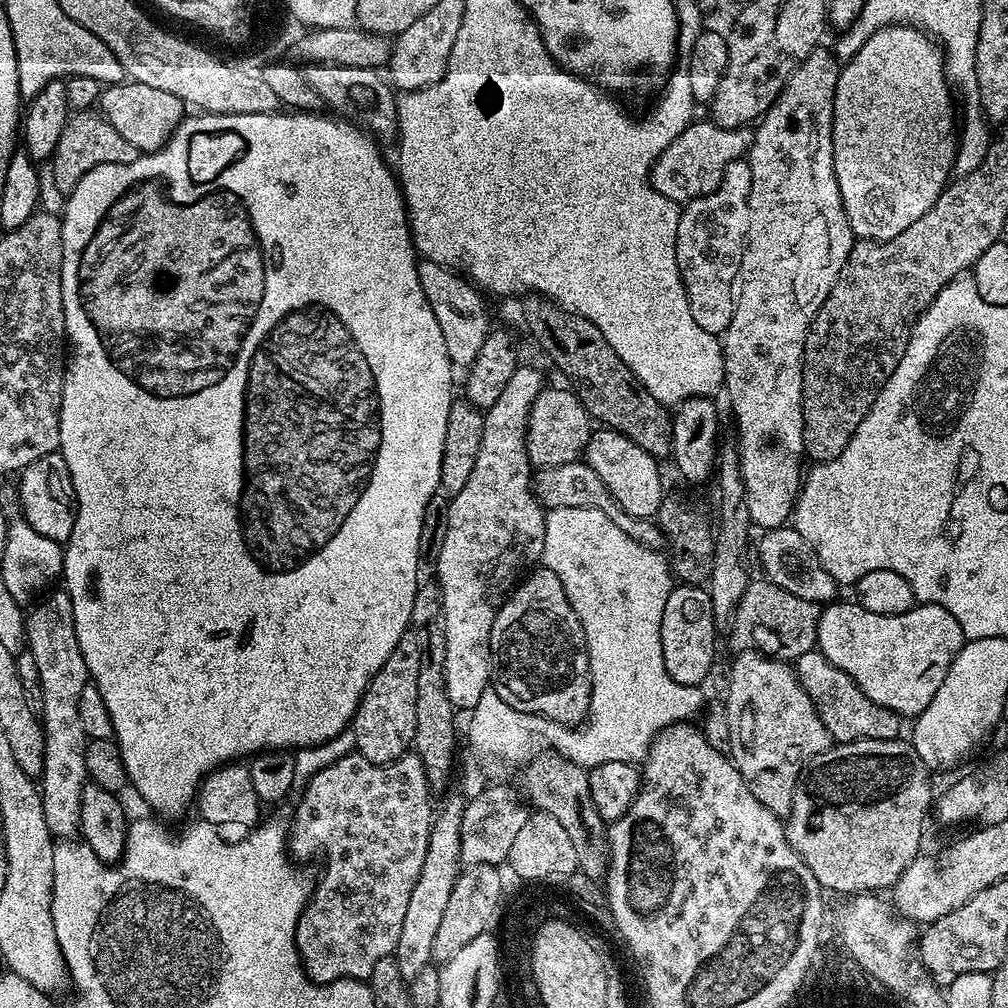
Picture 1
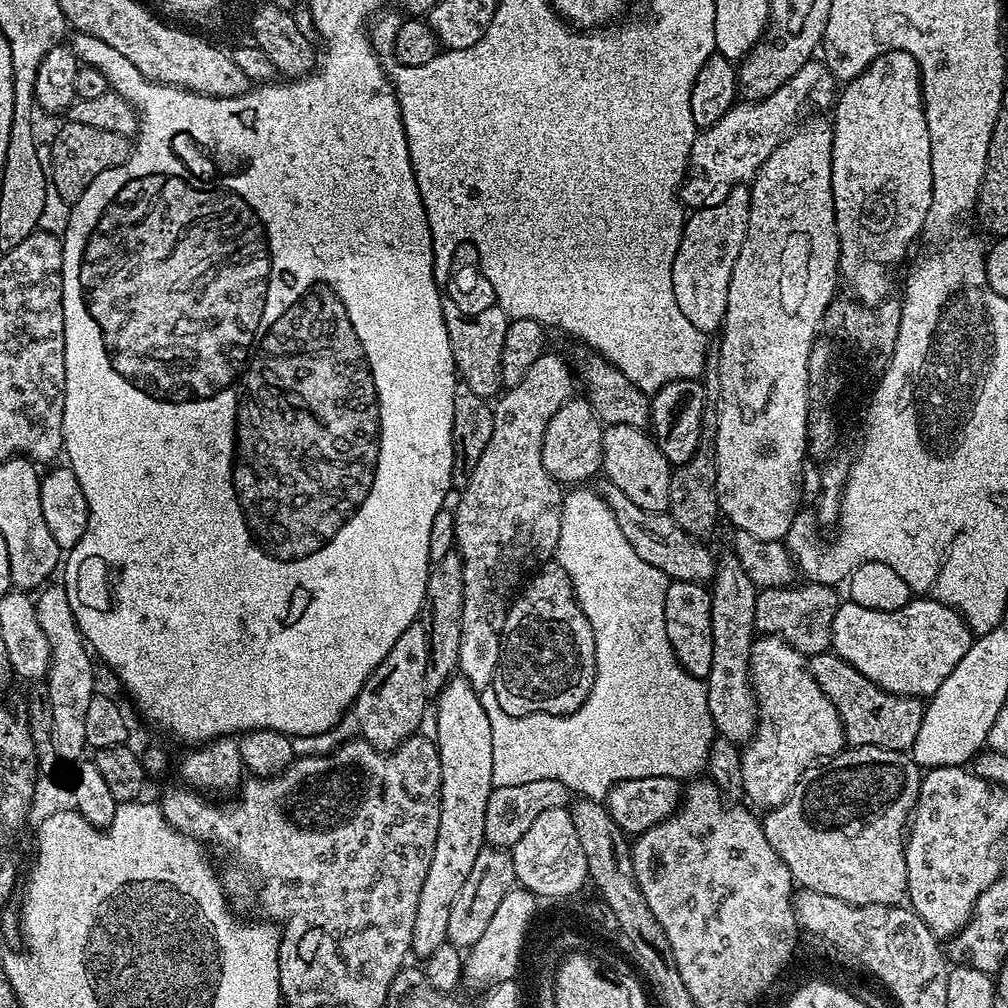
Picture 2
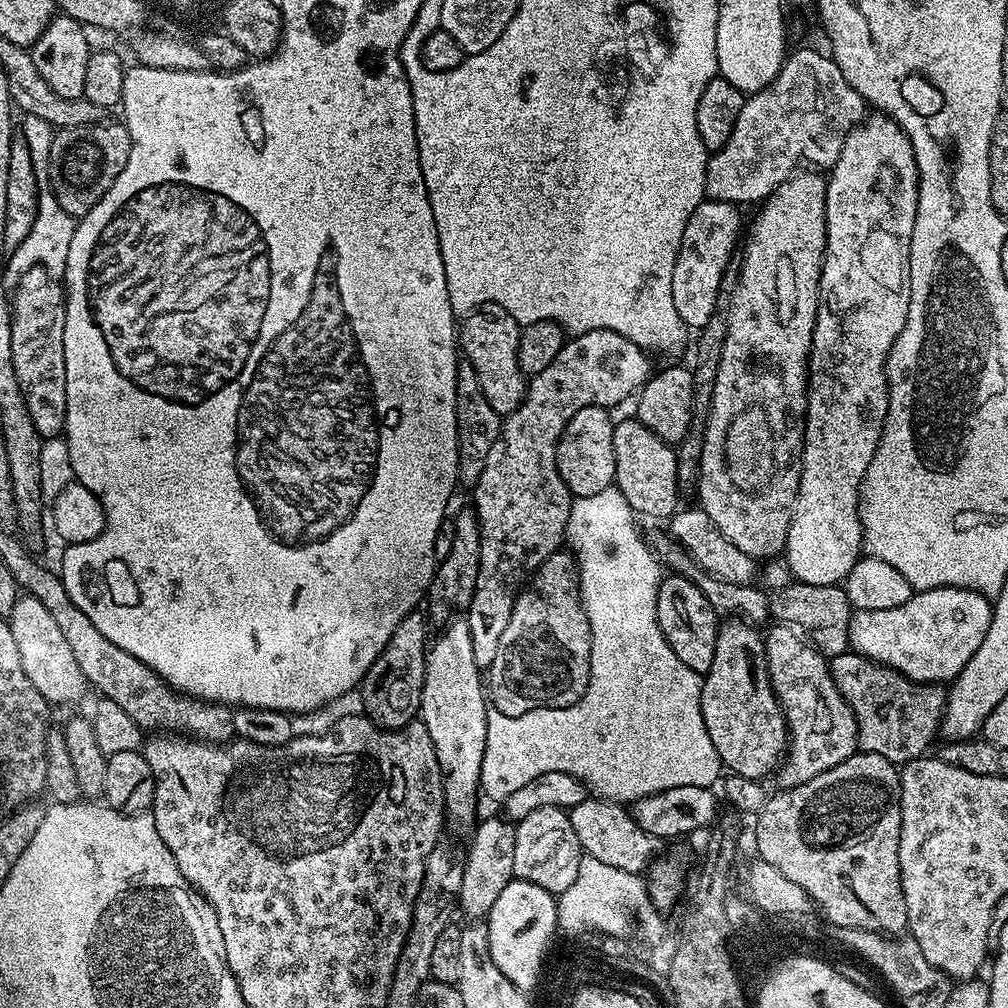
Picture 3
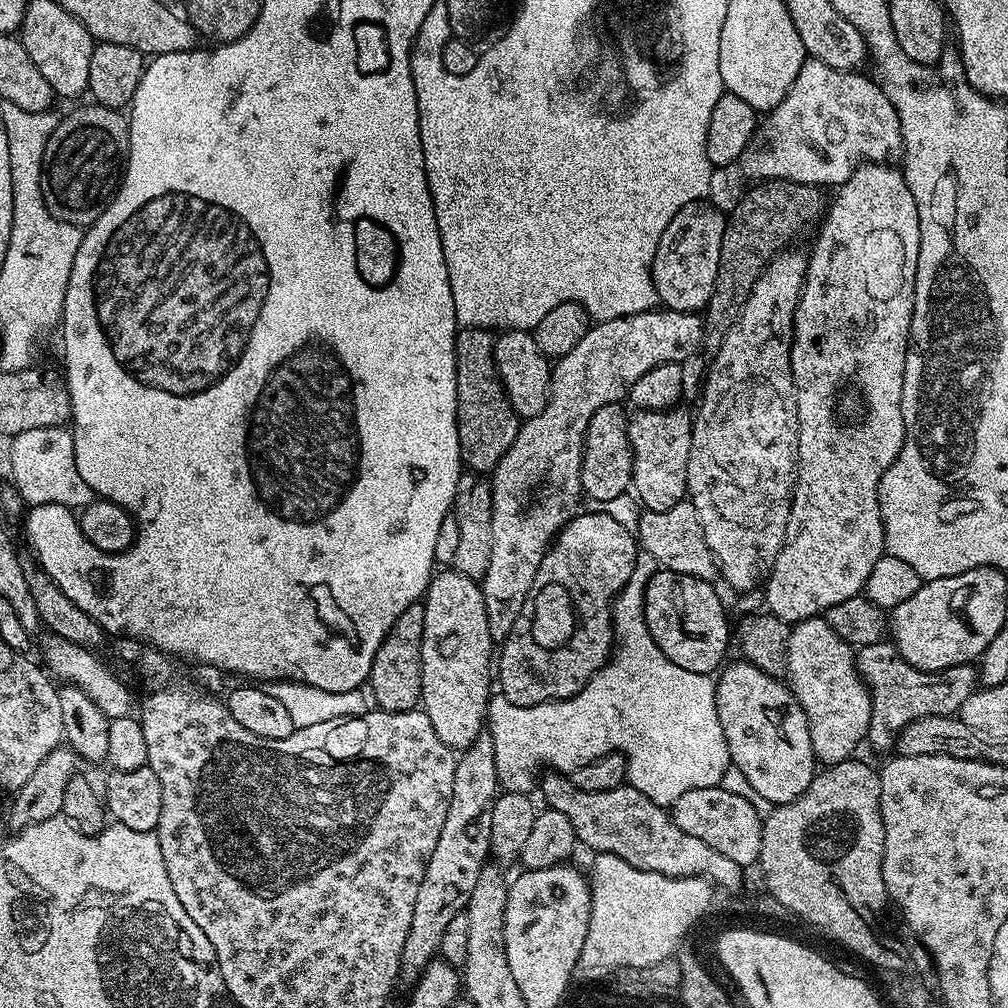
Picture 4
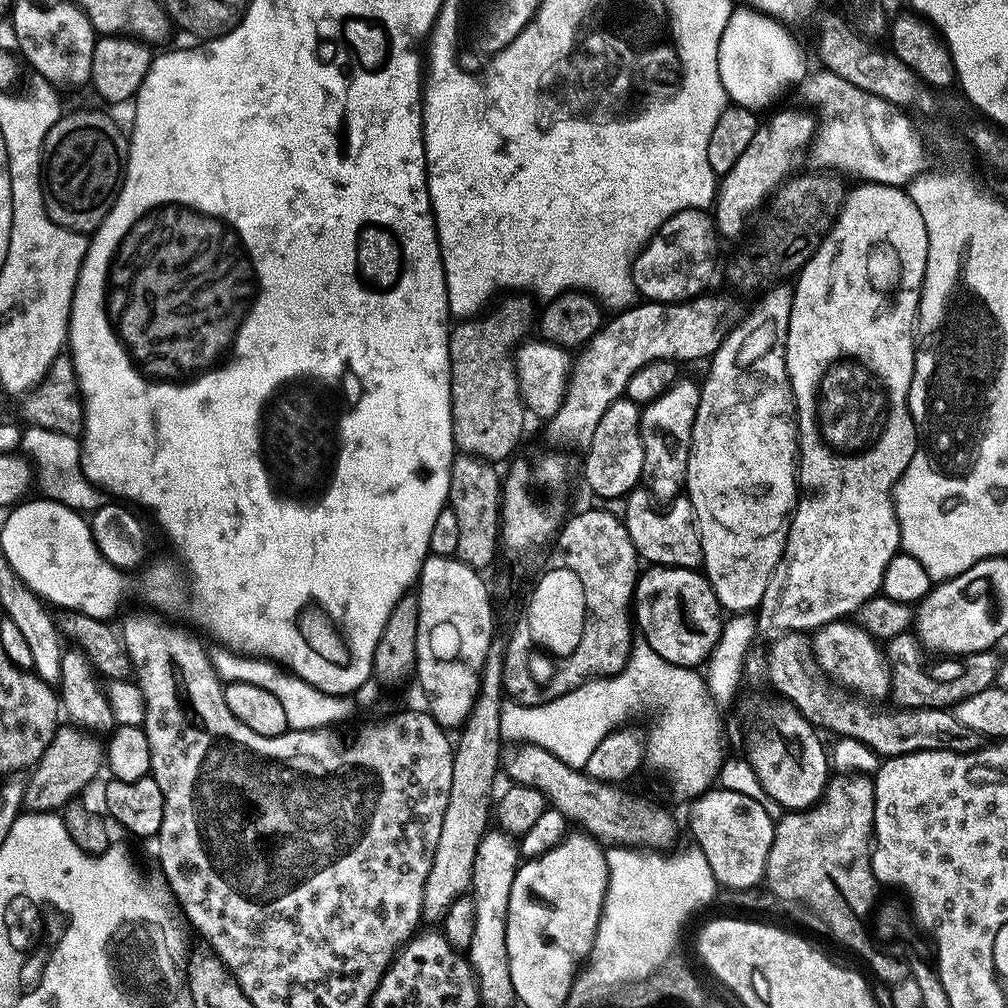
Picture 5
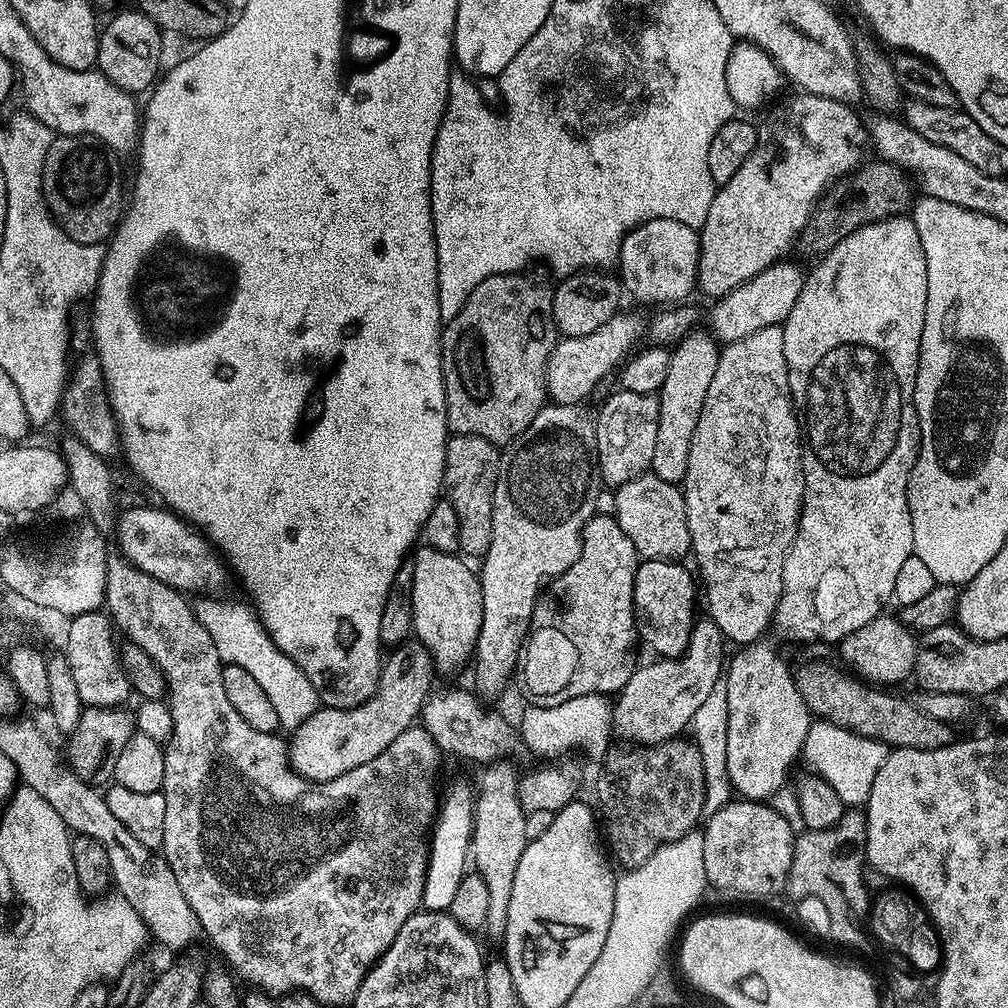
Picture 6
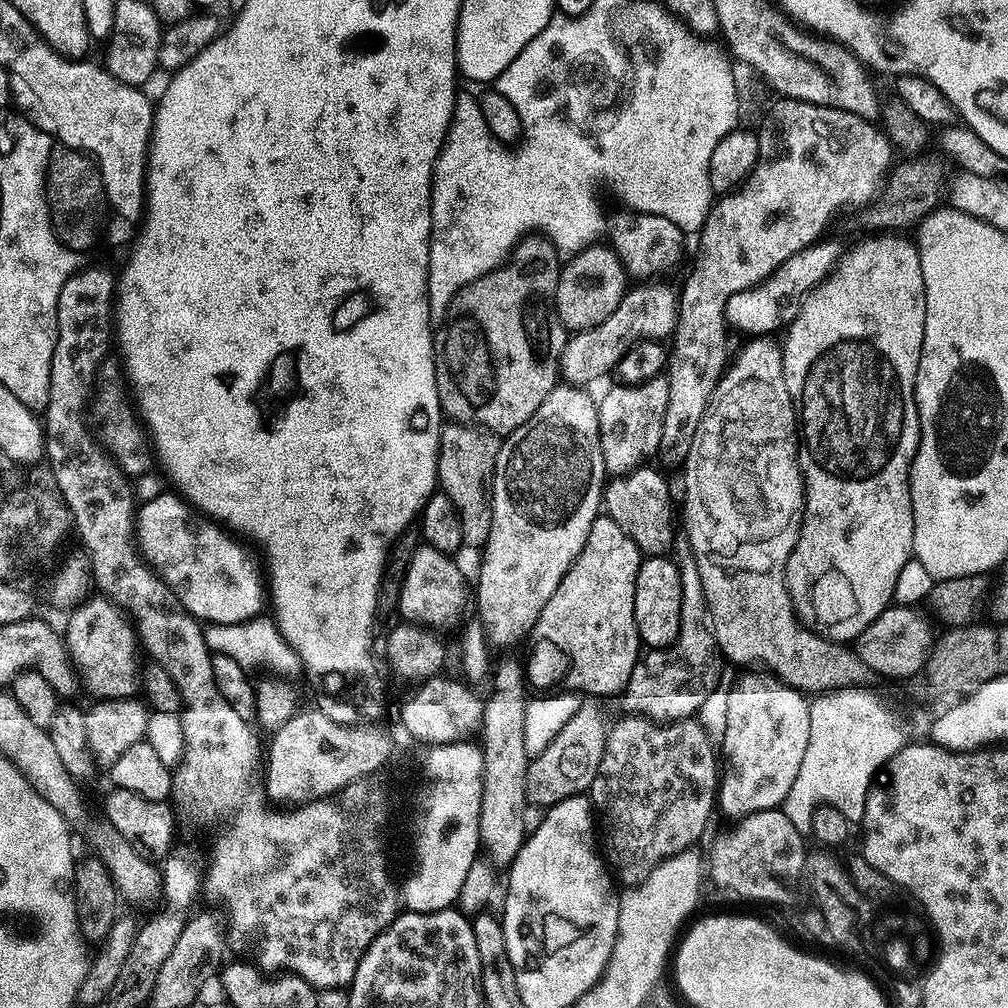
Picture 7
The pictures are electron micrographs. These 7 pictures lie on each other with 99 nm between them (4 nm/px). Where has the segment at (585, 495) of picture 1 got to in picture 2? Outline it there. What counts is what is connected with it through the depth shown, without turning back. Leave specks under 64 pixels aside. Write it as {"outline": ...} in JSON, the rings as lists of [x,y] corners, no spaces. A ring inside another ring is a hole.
{"outline":[[[607,482],[601,484],[598,491],[612,508],[614,522],[618,522],[618,530],[622,530],[626,542],[630,542],[630,550],[634,550],[634,554],[638,554],[642,562],[650,562],[650,566],[662,570],[662,574],[668,577],[669,581],[685,580],[707,585],[716,577],[717,557],[712,556],[711,550],[704,545],[707,543],[697,542],[693,536],[686,534],[686,530],[682,530],[682,526],[674,522],[669,512],[642,510],[642,506],[630,502],[630,498],[626,498],[626,494],[618,490],[618,486]]]}

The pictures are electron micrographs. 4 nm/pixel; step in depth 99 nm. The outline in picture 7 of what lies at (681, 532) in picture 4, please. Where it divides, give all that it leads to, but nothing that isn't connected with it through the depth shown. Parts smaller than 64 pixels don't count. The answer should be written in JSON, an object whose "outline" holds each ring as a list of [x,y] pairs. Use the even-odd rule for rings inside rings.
{"outline":[[[652,466],[635,468],[625,476],[613,476],[604,486],[603,511],[618,522],[618,526],[622,526],[622,530],[626,530],[628,537],[640,547],[641,553],[648,556],[663,556],[673,547],[671,504],[667,482]]]}

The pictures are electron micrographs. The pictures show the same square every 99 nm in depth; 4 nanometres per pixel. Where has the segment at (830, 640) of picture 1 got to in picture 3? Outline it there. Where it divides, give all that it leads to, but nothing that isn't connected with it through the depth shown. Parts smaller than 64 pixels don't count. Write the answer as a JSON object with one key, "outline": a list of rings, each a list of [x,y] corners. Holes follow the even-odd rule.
{"outline":[[[935,588],[916,592],[910,602],[902,602],[902,606],[894,606],[894,610],[853,611],[848,642],[851,651],[865,656],[867,660],[886,664],[919,684],[947,685],[956,679],[966,662],[974,658],[974,650],[982,646],[982,638],[986,638],[986,630],[990,630],[992,605],[989,597],[969,588]]]}

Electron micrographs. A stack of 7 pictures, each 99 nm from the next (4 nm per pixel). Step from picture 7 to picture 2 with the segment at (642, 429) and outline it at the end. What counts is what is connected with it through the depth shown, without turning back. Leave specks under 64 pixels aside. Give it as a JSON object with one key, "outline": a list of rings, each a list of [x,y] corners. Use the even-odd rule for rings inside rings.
{"outline":[[[573,398],[562,406],[546,426],[542,438],[542,466],[561,485],[580,486],[602,468],[602,434],[605,425],[594,414],[594,410],[583,398]]]}

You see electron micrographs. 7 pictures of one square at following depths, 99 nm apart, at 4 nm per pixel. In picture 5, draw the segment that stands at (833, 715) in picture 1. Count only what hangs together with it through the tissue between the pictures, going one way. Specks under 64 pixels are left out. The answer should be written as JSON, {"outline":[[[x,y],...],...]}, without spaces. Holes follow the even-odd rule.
{"outline":[[[911,631],[898,634],[893,640],[887,641],[886,655],[888,664],[892,667],[892,691],[891,699],[901,708],[947,708],[951,709],[962,698],[970,698],[970,694],[978,694],[981,690],[993,687],[1000,676],[1000,660],[995,651],[971,652],[969,656],[957,656],[955,658],[932,658],[927,664],[924,661],[926,655],[919,639]]]}

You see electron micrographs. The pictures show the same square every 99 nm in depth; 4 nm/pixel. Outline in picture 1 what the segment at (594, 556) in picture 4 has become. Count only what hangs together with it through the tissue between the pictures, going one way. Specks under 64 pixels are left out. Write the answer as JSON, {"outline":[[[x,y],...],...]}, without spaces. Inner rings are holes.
{"outline":[[[537,567],[517,583],[494,618],[490,646],[494,665],[494,691],[498,698],[502,698],[502,702],[514,706],[516,712],[527,712],[533,718],[543,718],[554,724],[580,726],[587,721],[592,707],[588,647],[584,641],[584,631],[578,622],[578,614],[574,614],[566,598],[566,590],[554,570]]]}

